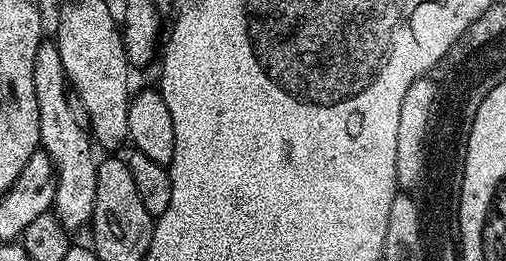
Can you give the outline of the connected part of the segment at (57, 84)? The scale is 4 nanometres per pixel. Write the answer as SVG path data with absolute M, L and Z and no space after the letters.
M42 39L39 50L35 50L33 59L33 77L35 78L35 102L39 106L39 138L40 147L51 158L53 168L57 171L57 189L53 199L53 208L59 222L64 226L65 231L73 234L76 228L81 228L90 223L95 210L95 178L97 177L98 157L93 157L94 141L90 133L79 122L75 122L75 114L71 110L69 101L71 89L69 80L63 70L63 58L59 58L59 50L52 39Z

